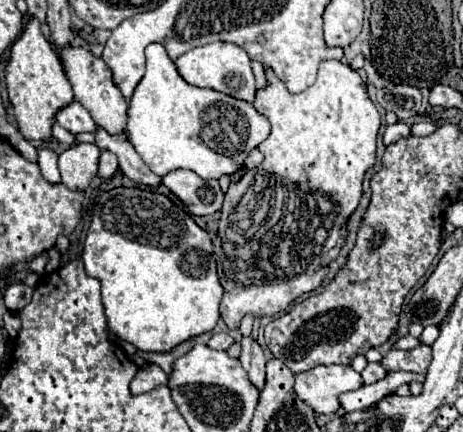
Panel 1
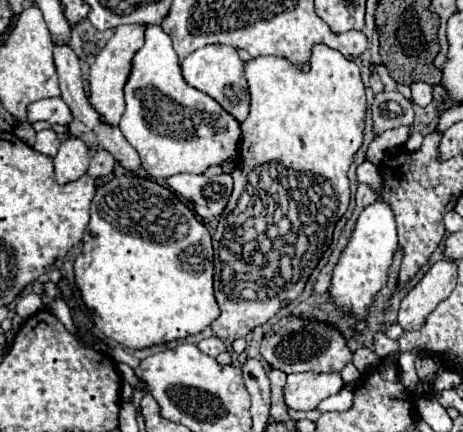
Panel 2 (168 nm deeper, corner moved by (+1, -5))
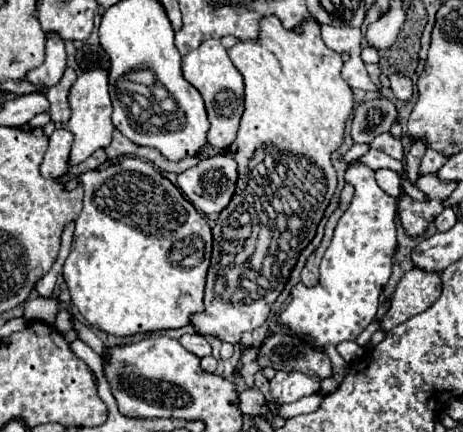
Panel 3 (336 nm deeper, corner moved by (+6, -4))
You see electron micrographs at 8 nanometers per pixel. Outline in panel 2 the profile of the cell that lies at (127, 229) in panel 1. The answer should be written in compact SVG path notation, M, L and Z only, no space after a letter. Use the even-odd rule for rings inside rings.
M120 175L100 185L92 199L90 223L82 243L82 253L74 261L74 279L84 305L92 311L94 325L106 337L130 349L144 349L200 333L220 315L212 289L214 251L210 233L178 195L156 181Z

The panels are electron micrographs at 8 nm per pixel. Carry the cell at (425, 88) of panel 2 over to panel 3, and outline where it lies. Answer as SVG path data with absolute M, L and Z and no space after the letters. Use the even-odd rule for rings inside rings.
M393 74L389 80L391 80L391 90L393 90L395 98L399 98L401 102L411 100L411 96L413 96L413 80L411 78L401 76L401 74Z

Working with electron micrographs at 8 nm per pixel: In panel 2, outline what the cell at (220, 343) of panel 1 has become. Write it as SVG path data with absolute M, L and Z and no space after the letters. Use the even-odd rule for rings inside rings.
M210 337L210 339L202 339L202 341L198 343L198 349L200 349L202 353L210 355L210 357L216 357L216 355L220 355L222 351L226 351L226 345L224 345L224 341L218 339L218 337Z

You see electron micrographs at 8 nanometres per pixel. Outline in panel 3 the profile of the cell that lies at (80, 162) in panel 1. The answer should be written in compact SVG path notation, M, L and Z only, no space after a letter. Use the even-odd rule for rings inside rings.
M59 128L49 138L49 148L41 164L43 178L59 178L69 172L69 154L73 146L73 134L67 128Z

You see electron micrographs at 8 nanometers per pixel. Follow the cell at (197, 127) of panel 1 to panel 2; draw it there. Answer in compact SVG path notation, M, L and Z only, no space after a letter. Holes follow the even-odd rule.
M146 25L144 45L134 53L130 77L124 85L124 99L126 111L118 127L138 151L142 167L152 179L166 179L176 173L204 173L210 165L220 165L240 153L242 131L238 121L212 97L186 85L172 39L160 25Z

